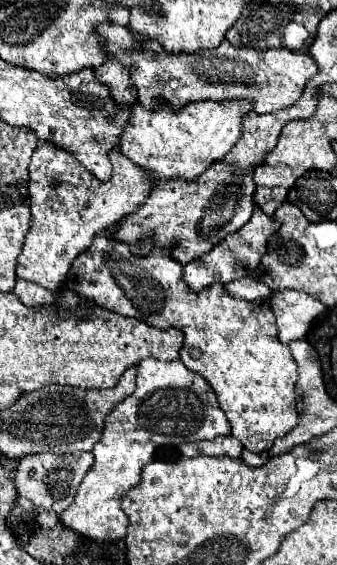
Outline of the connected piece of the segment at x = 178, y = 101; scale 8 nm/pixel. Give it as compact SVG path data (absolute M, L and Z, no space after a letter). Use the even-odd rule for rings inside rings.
M108 23L108 25L100 25L98 33L106 39L106 55L108 57L114 55L122 65L132 67L132 81L138 89L138 103L144 105L146 109L154 109L156 99L168 99L174 109L180 109L190 101L204 101L204 99L212 99L212 101L248 99L252 103L252 111L256 111L260 115L274 113L274 111L294 105L300 99L300 95L304 93L306 81L318 73L318 65L312 63L312 59L308 59L308 53L296 53L290 49L266 49L266 51L258 51L252 47L238 49L232 43L222 41L220 47L208 49L202 53L168 55L156 41L148 41L148 39L144 41L144 49L134 47L134 45L138 45L138 39L136 39L136 35L130 33L128 27Z

